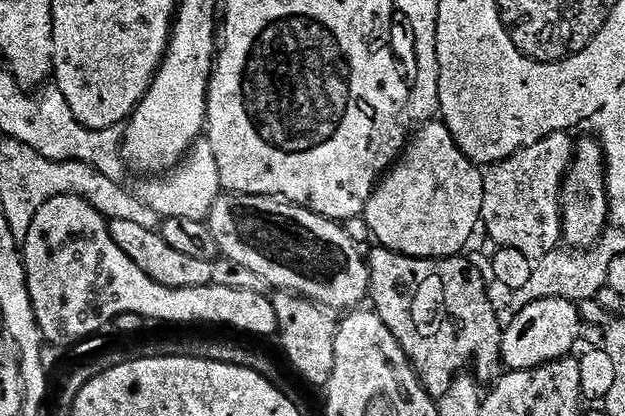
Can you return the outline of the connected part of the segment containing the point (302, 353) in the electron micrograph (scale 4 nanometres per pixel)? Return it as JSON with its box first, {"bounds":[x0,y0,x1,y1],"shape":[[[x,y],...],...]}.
{"bounds":[273,291,341,386],"shape":[[[290,291],[274,294],[273,304],[277,315],[277,338],[283,344],[287,361],[311,385],[326,386],[335,362],[335,330],[341,320],[340,314],[325,305],[319,305],[308,297]]]}

